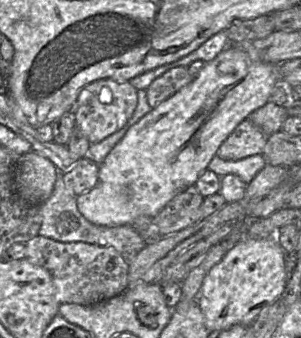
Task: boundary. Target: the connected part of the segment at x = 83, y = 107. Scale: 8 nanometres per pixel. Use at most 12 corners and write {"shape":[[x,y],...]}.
{"shape":[[128,81],[82,89],[75,126],[91,144],[119,131],[137,106]]}

